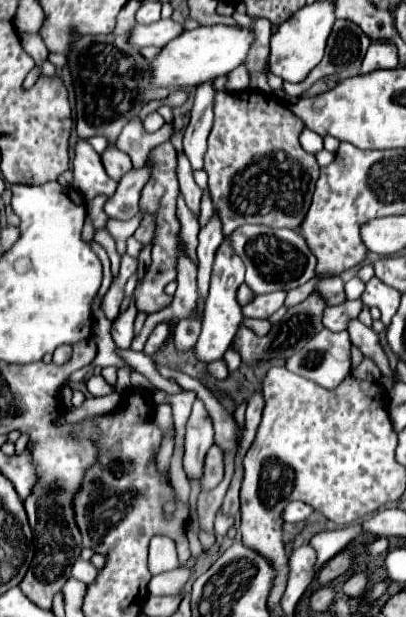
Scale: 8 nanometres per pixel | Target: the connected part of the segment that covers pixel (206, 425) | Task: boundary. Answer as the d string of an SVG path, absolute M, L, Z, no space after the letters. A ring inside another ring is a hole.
M195 399L193 411L187 421L187 435L185 435L185 473L187 477L201 477L203 459L207 449L213 445L213 423L201 399Z

